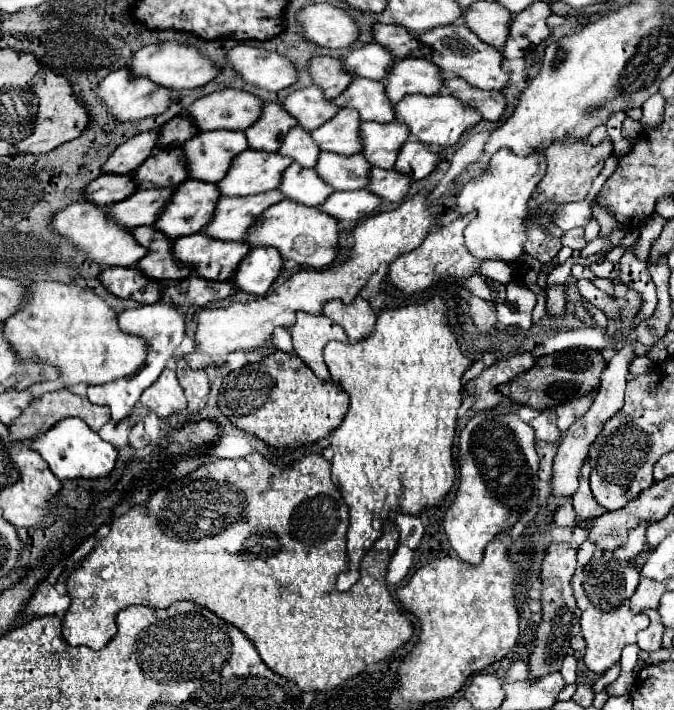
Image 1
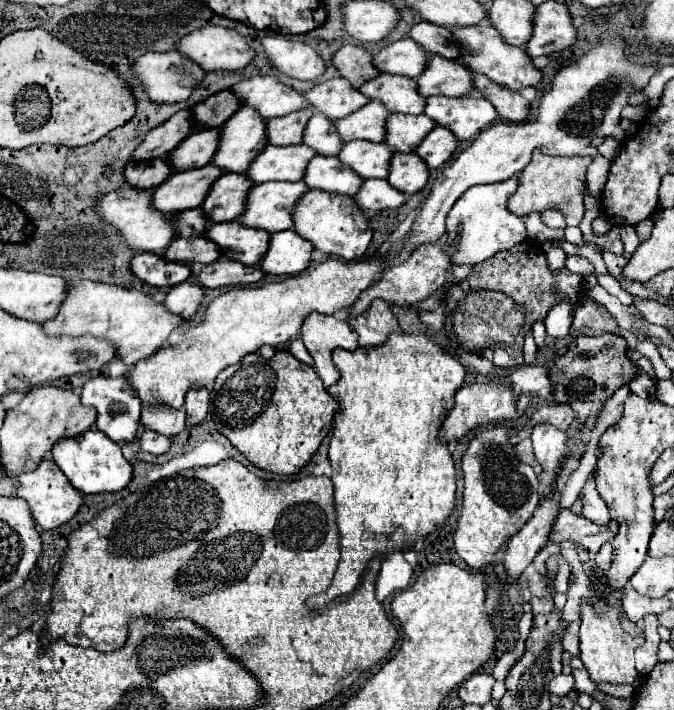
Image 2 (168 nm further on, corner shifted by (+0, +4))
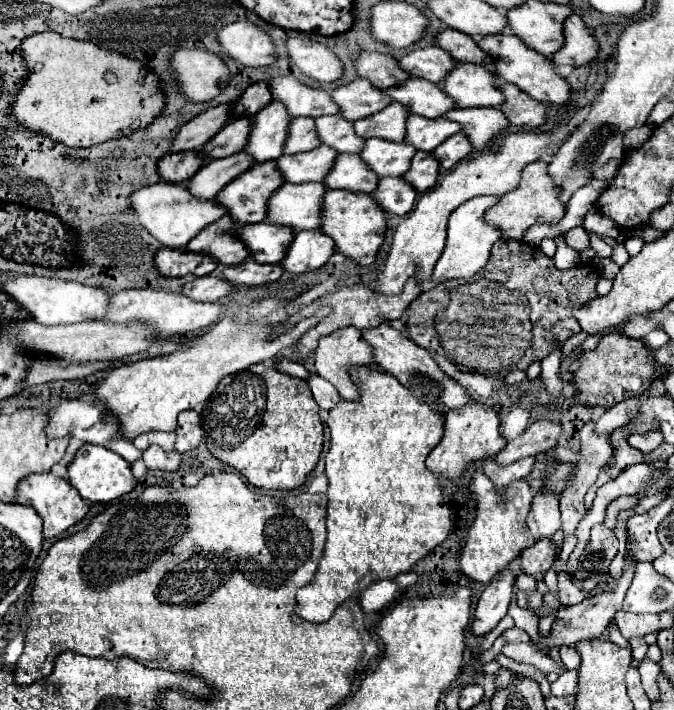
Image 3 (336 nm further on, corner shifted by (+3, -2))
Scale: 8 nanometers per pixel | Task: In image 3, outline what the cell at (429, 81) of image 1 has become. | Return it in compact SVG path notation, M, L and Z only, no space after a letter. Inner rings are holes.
M458 62L440 82L444 94L448 94L458 108L472 106L500 106L504 96L498 90L496 76L486 66Z

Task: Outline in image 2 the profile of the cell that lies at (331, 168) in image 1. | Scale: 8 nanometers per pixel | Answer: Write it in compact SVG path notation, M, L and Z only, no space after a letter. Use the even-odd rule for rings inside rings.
M351 140L343 146L339 160L351 166L359 176L367 178L387 178L389 164L395 150L385 142L367 142L367 140Z

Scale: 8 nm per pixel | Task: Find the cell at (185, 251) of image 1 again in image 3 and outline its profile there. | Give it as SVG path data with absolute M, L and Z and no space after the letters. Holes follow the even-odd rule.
M260 222L238 228L236 236L250 250L250 258L260 264L276 264L284 258L288 244L292 242L292 228L280 228L276 224Z

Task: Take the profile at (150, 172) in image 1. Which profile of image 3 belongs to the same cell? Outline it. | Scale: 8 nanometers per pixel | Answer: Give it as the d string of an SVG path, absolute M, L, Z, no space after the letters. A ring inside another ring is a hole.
M248 118L230 120L212 140L208 140L208 144L204 144L200 154L204 156L206 162L232 156L244 148L248 132L250 132L250 120Z

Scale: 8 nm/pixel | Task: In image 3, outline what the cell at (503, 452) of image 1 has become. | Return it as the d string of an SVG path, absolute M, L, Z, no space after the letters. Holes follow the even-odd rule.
M482 470L474 472L470 492L474 494L474 518L460 554L460 570L472 580L488 584L496 572L504 570L524 548L534 544L532 534L526 528L526 516L530 512L534 492L522 478L514 480L508 488L504 488L504 492L500 492Z

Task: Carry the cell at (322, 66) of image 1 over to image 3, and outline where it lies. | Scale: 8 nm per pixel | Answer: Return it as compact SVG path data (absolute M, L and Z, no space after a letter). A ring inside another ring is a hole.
M360 52L360 56L354 60L354 68L360 78L370 80L372 86L378 86L380 90L410 78L410 74L396 64L394 56L380 52Z

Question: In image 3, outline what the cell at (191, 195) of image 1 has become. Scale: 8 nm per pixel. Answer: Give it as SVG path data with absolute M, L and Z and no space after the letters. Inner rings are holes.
M276 162L254 164L248 172L242 172L220 190L216 204L224 206L234 222L262 222L266 218L268 196L280 184L284 184L284 180L276 172Z

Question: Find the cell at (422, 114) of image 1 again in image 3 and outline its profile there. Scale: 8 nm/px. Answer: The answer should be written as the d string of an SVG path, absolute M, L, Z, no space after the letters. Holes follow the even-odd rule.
M454 108L444 114L446 120L454 120L462 126L462 132L468 136L470 144L476 150L482 150L496 134L500 134L508 120L498 108Z

